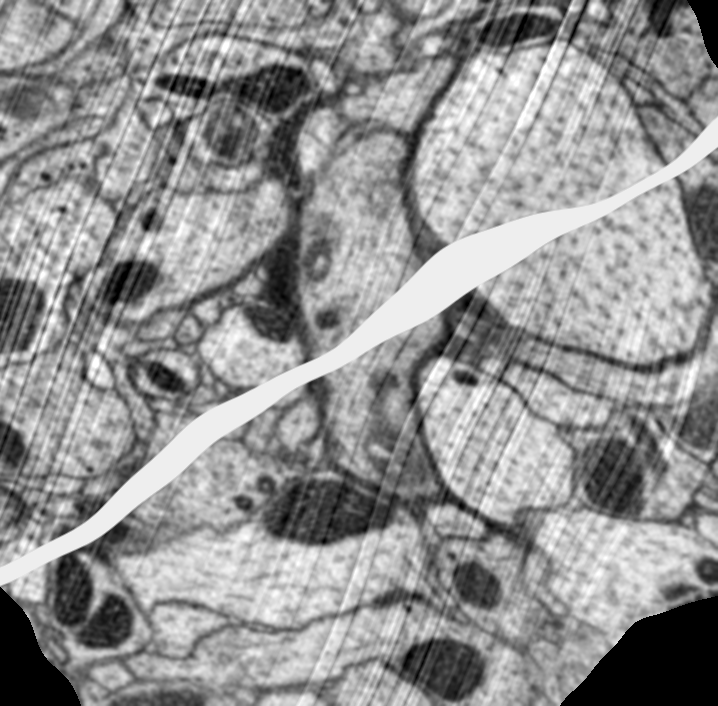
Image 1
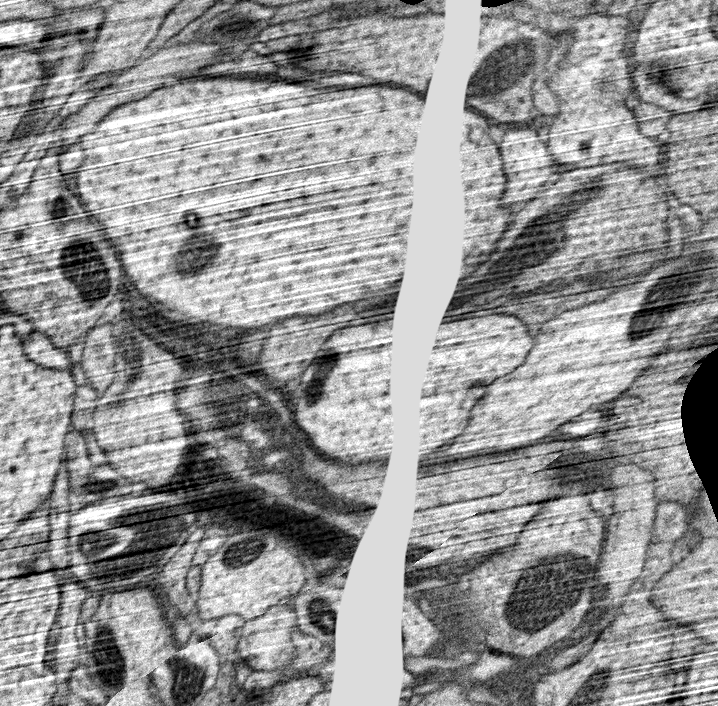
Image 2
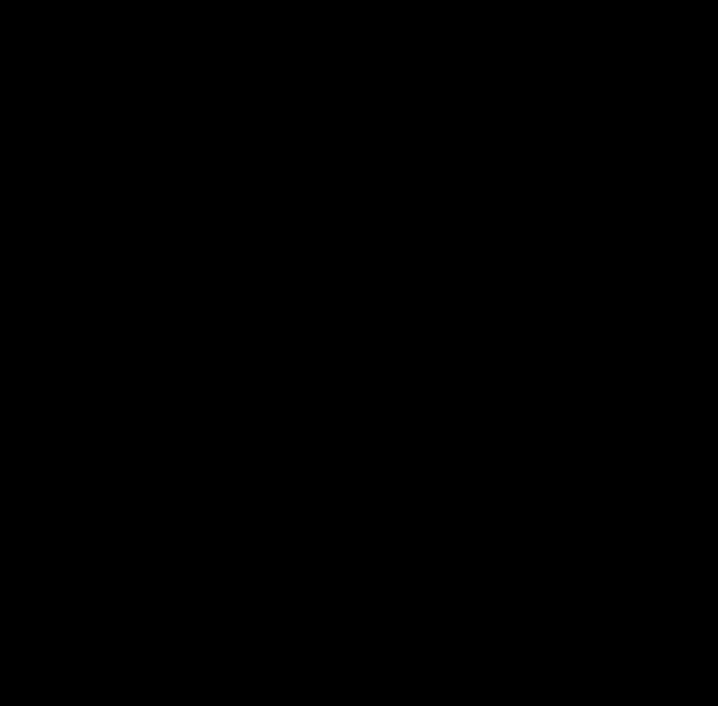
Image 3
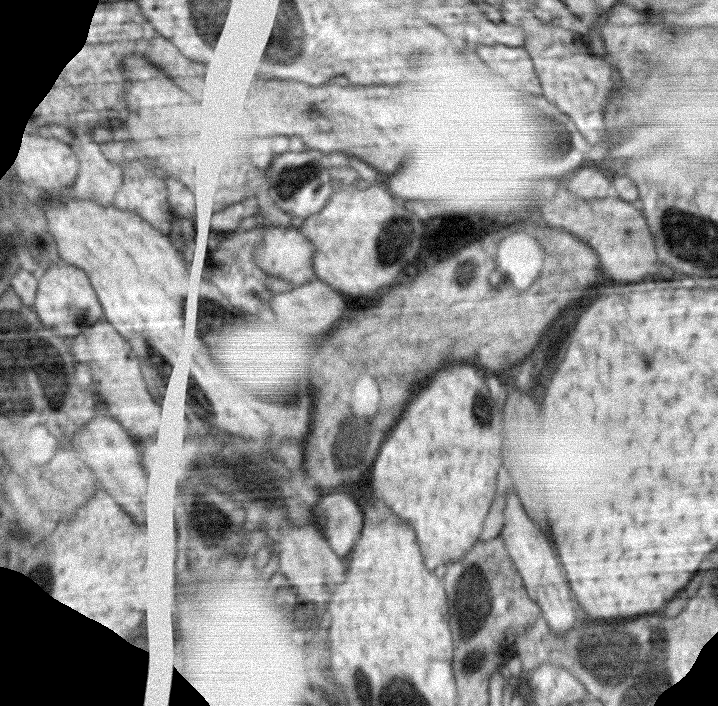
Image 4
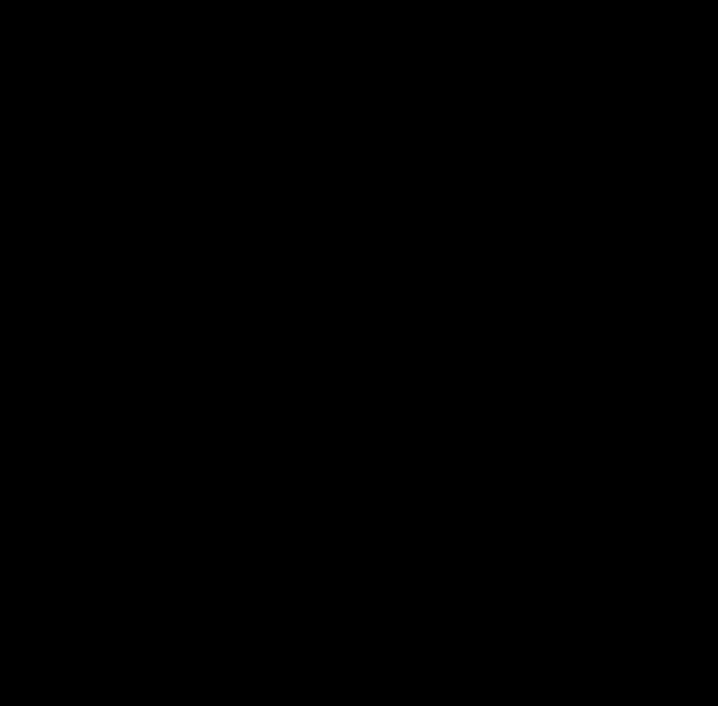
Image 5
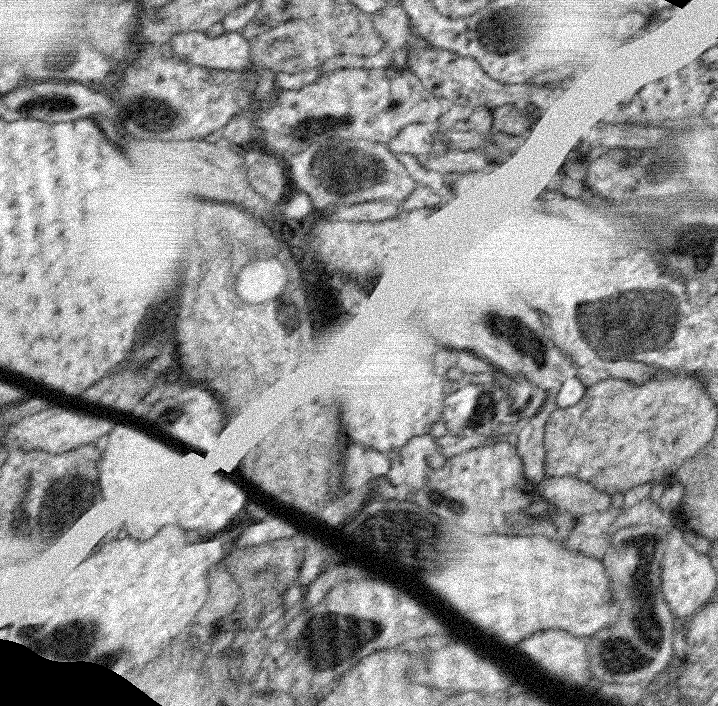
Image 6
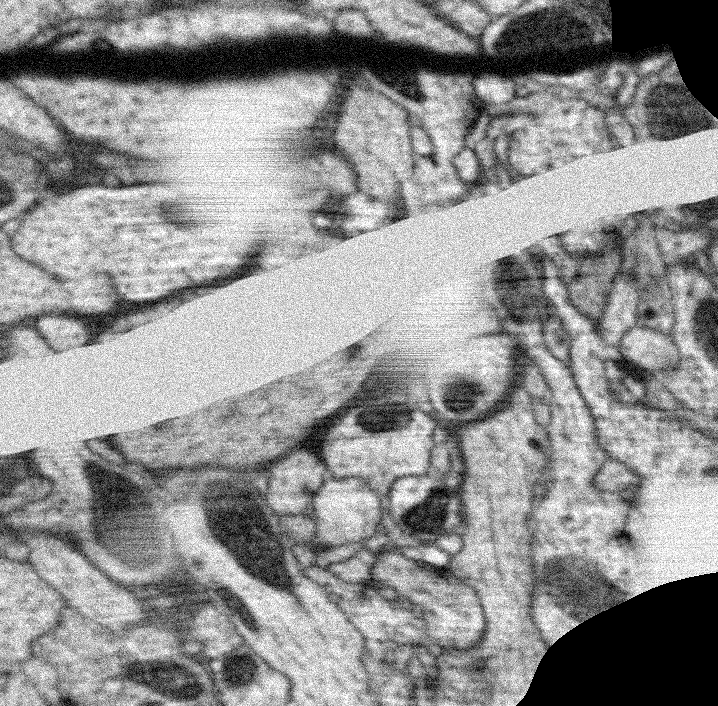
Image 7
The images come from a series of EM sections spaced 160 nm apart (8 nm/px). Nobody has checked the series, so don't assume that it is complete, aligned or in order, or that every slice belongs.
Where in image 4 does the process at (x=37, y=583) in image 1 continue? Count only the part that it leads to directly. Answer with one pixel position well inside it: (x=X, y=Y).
(x=47, y=162)

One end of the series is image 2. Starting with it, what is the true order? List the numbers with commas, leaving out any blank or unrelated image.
2, 7, 4, 6, 1

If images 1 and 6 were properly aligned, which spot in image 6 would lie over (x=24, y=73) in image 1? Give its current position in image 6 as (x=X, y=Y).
(x=525, y=85)

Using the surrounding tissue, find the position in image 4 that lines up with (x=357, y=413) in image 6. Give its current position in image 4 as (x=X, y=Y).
(x=381, y=291)

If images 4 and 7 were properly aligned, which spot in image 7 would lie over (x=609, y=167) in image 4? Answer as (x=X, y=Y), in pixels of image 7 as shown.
(x=430, y=160)

